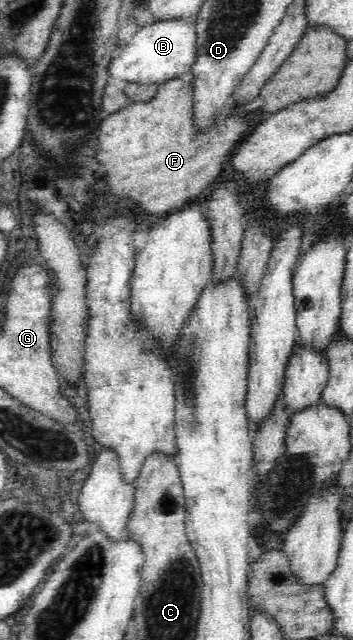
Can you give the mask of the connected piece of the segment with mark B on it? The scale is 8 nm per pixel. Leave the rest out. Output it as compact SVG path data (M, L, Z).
M196 16L184 18L162 19L144 25L137 30L130 41L118 42L120 56L113 58L110 64L111 78L118 78L138 83L156 82L162 84L176 75L191 72L198 58L198 31L196 31Z

